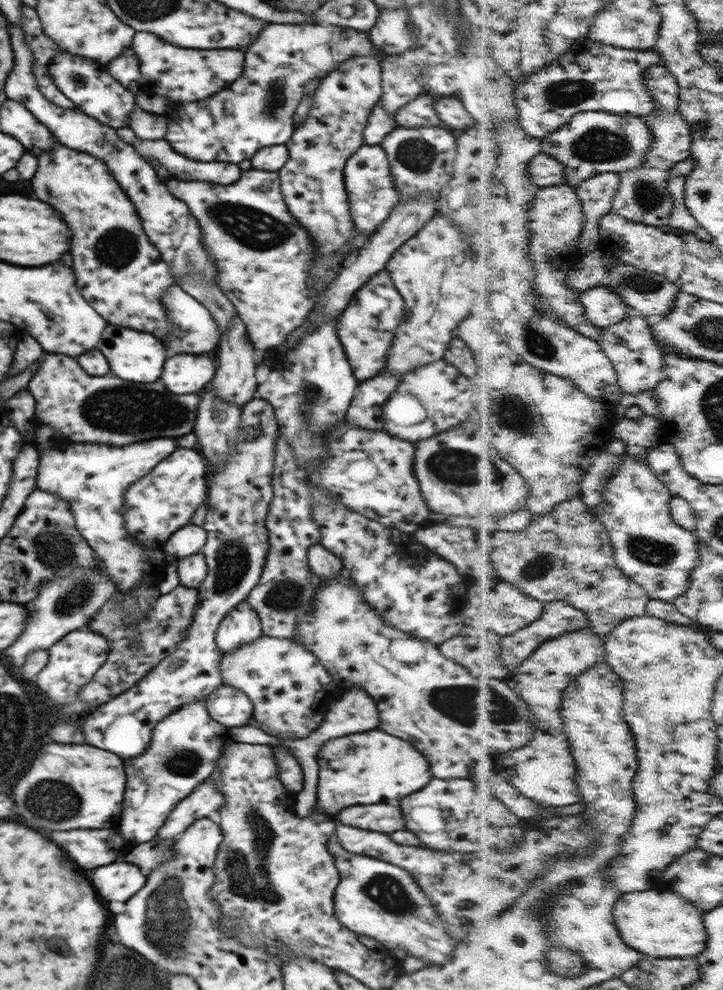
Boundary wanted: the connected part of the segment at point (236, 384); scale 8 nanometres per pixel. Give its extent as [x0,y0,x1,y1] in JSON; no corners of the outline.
[210,316,256,406]

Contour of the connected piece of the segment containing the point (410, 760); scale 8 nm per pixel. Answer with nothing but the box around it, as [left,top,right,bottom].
[317,730,430,815]

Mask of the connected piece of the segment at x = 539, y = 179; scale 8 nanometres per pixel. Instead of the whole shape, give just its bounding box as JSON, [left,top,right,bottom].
[531,153,569,187]

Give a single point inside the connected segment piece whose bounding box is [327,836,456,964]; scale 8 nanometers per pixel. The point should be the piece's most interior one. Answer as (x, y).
(374, 898)

